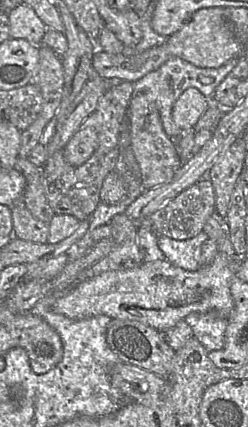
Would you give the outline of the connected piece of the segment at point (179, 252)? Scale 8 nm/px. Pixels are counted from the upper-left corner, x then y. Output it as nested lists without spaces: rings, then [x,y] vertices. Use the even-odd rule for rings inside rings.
[[[204,231],[188,240],[159,236],[157,245],[171,264],[187,271],[196,271],[204,266],[201,263],[201,245],[208,239]]]

